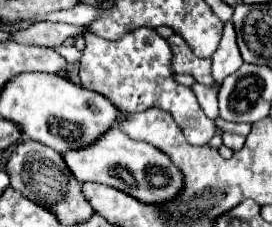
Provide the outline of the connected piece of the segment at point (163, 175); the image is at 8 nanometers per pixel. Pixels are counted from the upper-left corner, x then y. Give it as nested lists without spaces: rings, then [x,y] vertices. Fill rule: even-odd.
[[[116,125],[108,129],[108,133],[100,135],[96,143],[90,143],[88,147],[80,147],[80,151],[66,151],[62,153],[64,163],[72,171],[72,175],[80,181],[94,181],[94,183],[104,183],[108,187],[120,189],[138,201],[144,203],[158,203],[162,205],[166,199],[172,199],[180,191],[182,175],[174,167],[168,155],[162,151],[156,151],[156,147],[134,141],[128,135],[124,135]]]

